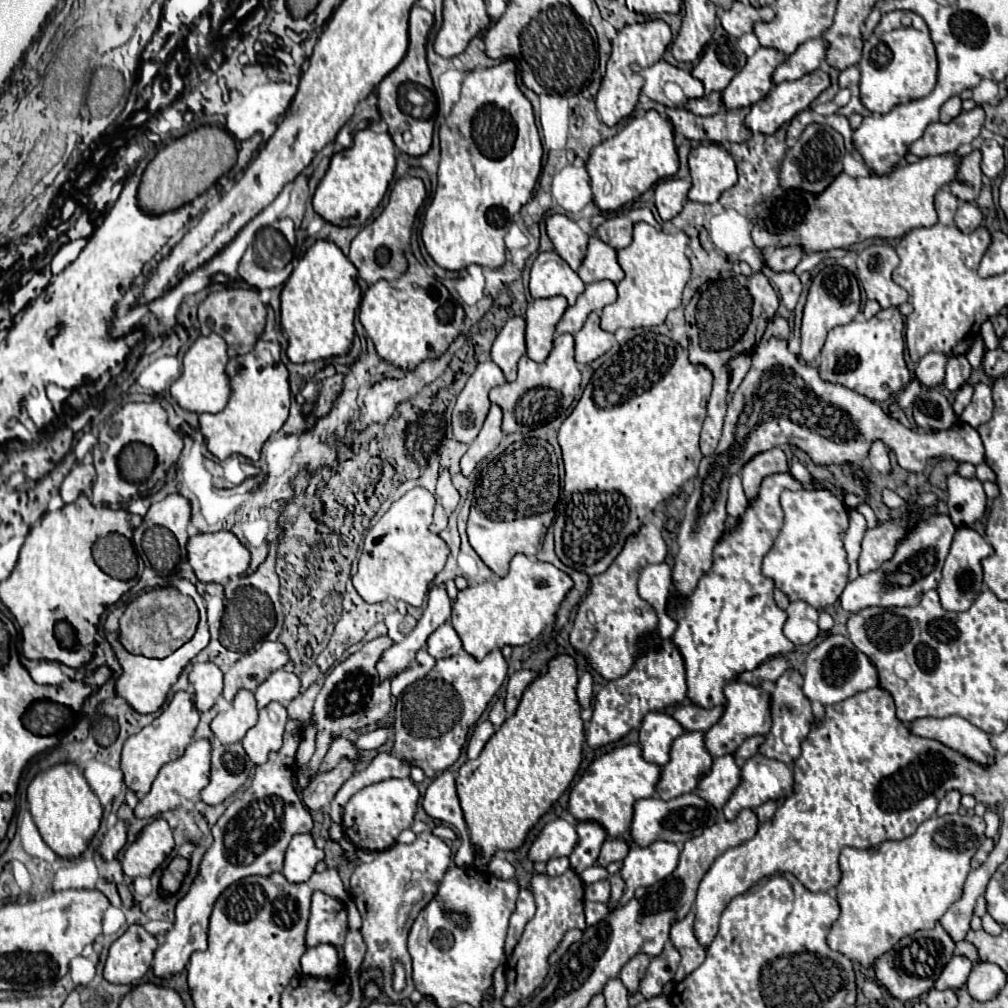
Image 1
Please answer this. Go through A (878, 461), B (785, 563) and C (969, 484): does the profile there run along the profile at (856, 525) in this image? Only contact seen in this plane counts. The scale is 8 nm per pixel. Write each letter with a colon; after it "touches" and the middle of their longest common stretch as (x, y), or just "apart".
A: apart
B: touches (845, 548)
C: apart

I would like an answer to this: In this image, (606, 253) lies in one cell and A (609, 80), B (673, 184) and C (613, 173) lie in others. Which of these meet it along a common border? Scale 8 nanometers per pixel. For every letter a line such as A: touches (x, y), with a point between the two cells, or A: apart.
A: apart
B: apart
C: apart

